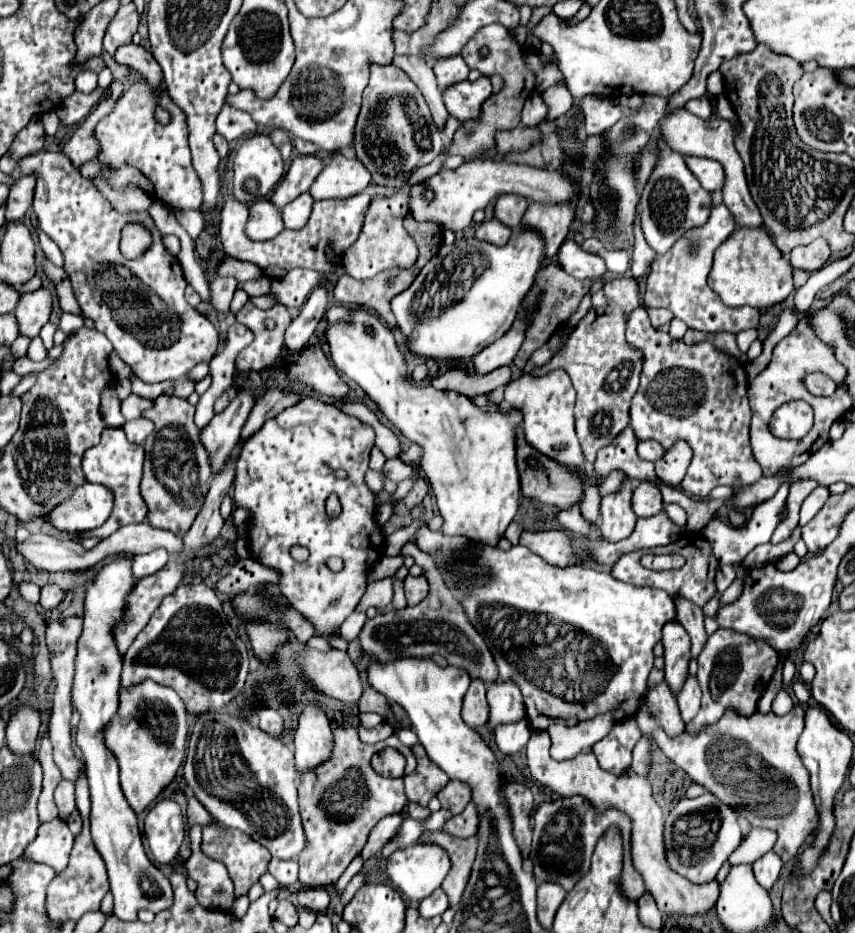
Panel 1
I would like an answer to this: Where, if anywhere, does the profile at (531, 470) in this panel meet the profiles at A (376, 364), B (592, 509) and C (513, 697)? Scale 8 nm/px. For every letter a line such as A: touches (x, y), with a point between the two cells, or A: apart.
A: touches (515, 461)
B: touches (583, 492)
C: apart

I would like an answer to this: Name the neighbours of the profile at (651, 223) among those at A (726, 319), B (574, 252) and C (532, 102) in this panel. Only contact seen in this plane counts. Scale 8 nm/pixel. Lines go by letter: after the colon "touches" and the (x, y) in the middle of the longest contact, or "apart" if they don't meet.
A: touches (687, 232)
B: apart
C: apart

